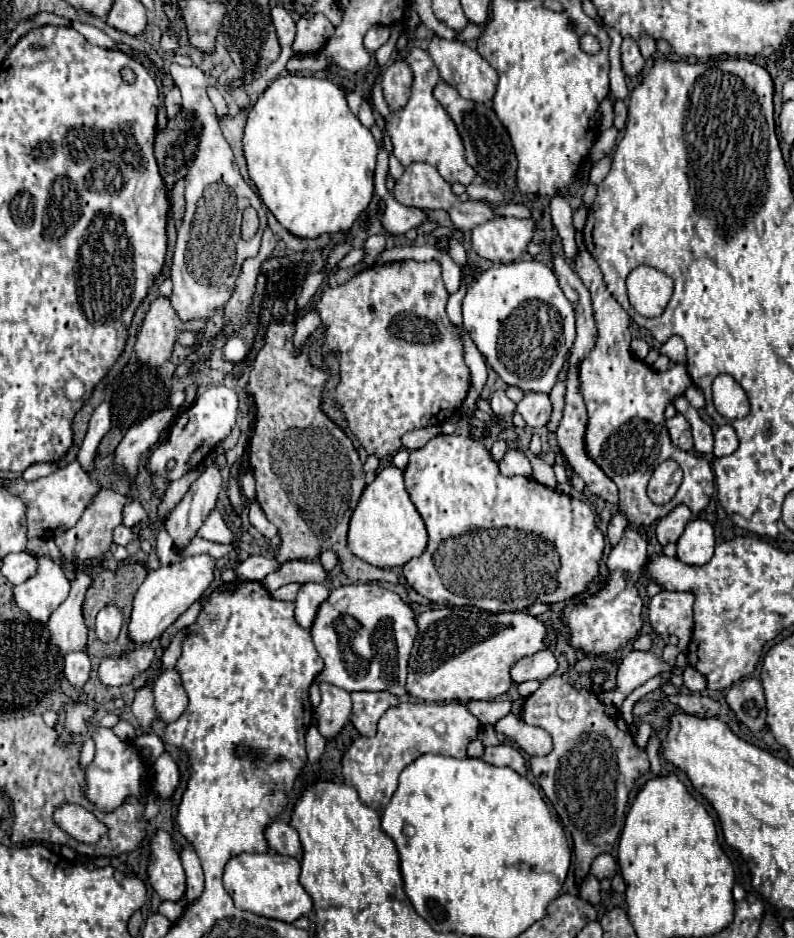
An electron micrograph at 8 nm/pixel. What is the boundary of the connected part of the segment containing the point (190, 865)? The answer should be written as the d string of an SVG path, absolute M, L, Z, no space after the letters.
M191 845L181 849L181 861L183 861L185 875L187 875L185 895L187 895L187 901L191 903L203 891L203 869L201 869L201 861L199 861L199 857L197 857L197 853L195 853L195 849Z

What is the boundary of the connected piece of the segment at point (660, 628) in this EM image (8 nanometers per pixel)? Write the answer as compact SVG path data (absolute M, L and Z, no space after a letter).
M661 591L647 605L651 631L657 635L677 635L685 653L693 629L693 593Z

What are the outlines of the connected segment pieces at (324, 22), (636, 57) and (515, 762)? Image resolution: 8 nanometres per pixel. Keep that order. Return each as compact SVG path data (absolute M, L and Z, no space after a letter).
M315 15L311 19L299 17L291 49L295 55L315 55L323 49L323 45L333 35L333 31L335 27L325 15Z
M623 37L623 45L621 45L621 63L623 63L623 71L629 77L637 77L645 65L645 59L635 43L635 39L631 37Z
M501 743L495 747L485 747L485 753L481 759L495 767L511 767L519 775L525 775L525 771L527 771L527 757L523 755L523 751L513 745L507 745L507 743Z

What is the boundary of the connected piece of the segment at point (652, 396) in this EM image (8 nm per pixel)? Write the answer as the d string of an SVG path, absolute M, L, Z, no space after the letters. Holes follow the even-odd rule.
M583 249L575 259L575 273L583 279L591 293L593 317L597 325L595 347L579 361L579 385L587 407L587 431L585 431L585 451L601 467L601 471L619 487L619 513L627 519L631 527L651 525L653 521L671 513L677 505L687 505L693 513L707 507L715 477L711 465L705 457L695 453L685 453L675 447L669 439L663 411L677 395L685 393L691 385L687 369L677 363L667 373L653 373L645 363L637 361L631 351L629 315L627 311L607 293L599 265ZM667 459L675 459L683 469L683 483L677 495L667 505L655 505L647 497L647 483L655 467Z

